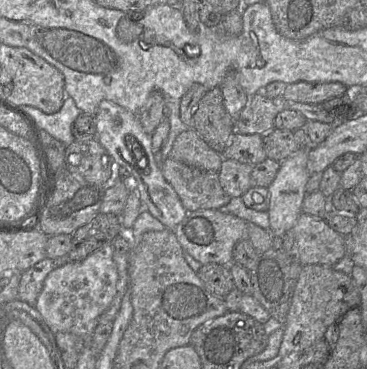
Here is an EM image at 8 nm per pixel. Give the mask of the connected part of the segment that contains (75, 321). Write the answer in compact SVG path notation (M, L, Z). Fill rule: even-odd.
M106 243L80 262L70 262L52 270L46 277L42 290L37 298L35 308L53 333L69 332L85 340L89 345L101 315L110 307L116 293L119 280L118 268L113 259L114 246Z

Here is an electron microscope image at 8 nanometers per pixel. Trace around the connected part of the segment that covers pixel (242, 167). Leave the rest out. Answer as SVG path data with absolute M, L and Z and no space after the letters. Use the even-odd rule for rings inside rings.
M224 158L218 171L223 189L231 197L241 197L251 187L251 172L253 165L234 159Z

